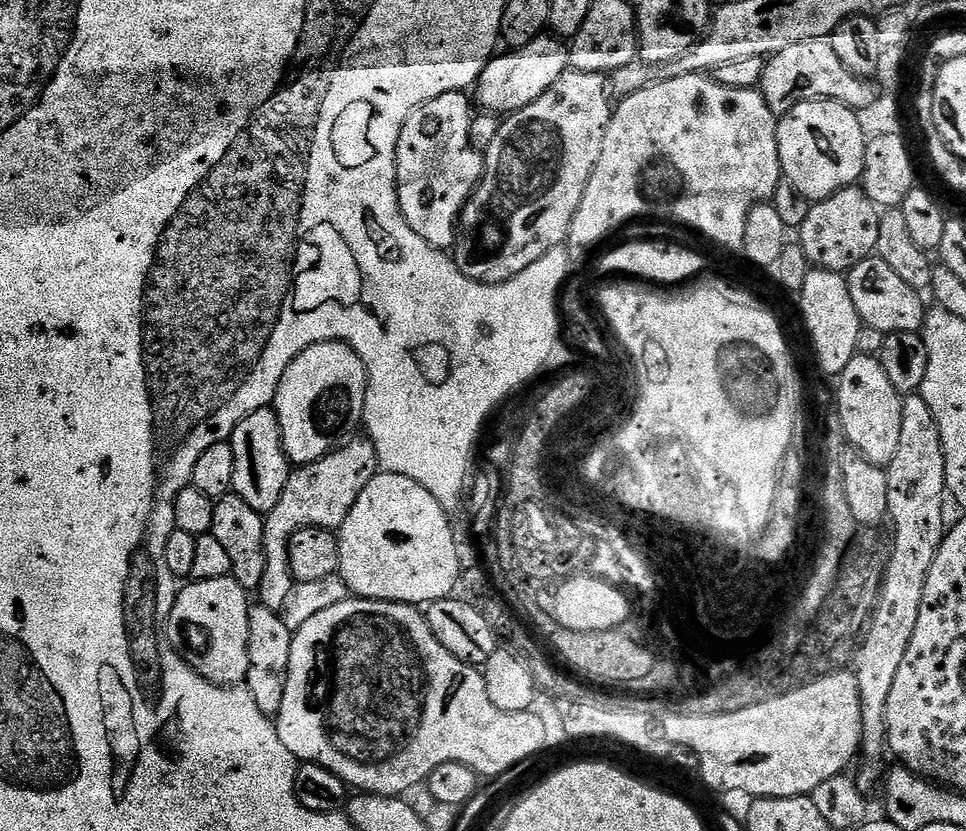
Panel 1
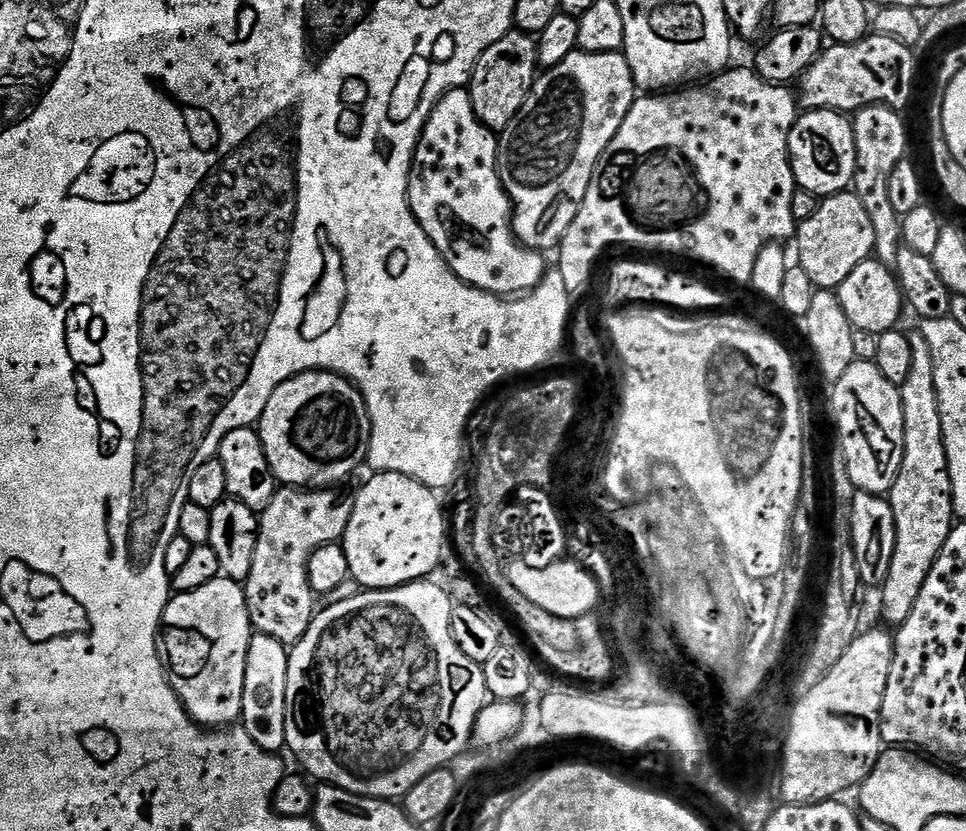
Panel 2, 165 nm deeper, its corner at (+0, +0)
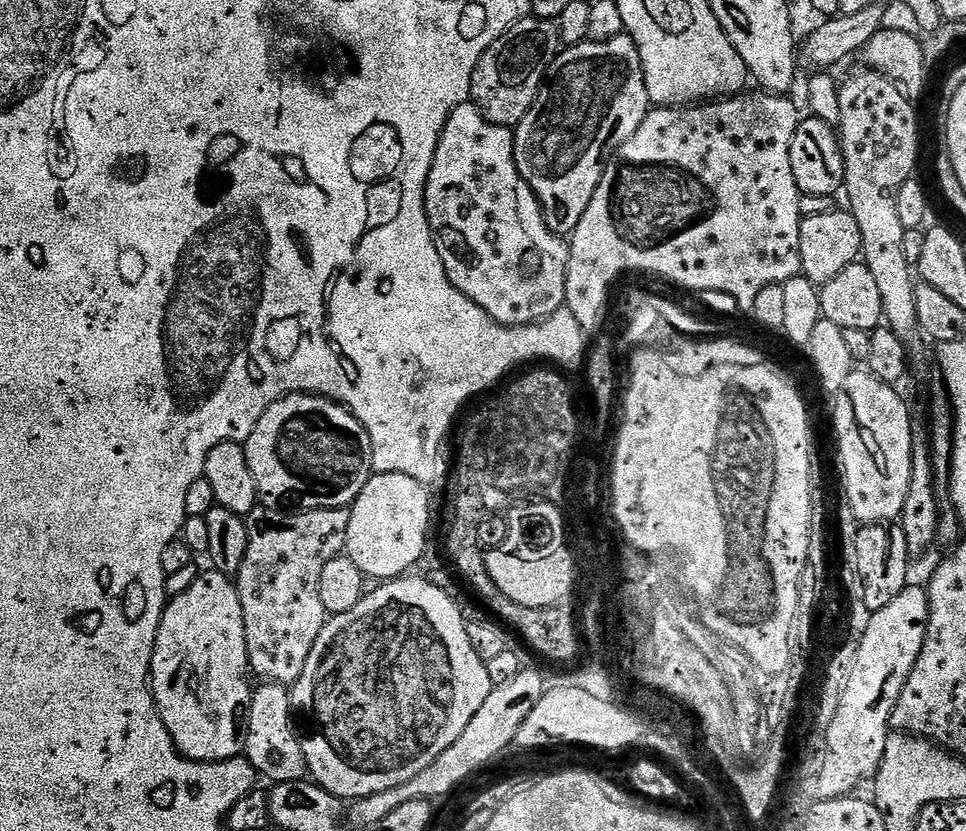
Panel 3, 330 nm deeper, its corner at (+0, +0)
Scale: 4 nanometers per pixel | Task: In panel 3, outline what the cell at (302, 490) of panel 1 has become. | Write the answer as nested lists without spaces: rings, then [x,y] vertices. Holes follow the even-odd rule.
[[[257,506],[246,517],[248,525],[248,549],[242,558],[240,571],[234,583],[242,602],[242,618],[246,626],[246,650],[248,666],[264,682],[291,686],[306,670],[306,658],[318,642],[326,623],[326,613],[322,606],[322,594],[318,594],[318,582],[322,582],[322,570],[326,562],[341,555],[348,543],[350,511],[348,508],[319,508],[309,512],[281,510]]]

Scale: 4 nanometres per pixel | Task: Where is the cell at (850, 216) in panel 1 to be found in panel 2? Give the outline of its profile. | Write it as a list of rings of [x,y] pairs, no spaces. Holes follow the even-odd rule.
[[[851,190],[823,197],[817,203],[814,214],[799,221],[794,237],[795,244],[795,259],[816,290],[839,288],[856,267],[873,259],[876,250],[874,226],[870,222],[870,217],[866,215],[862,202]]]

